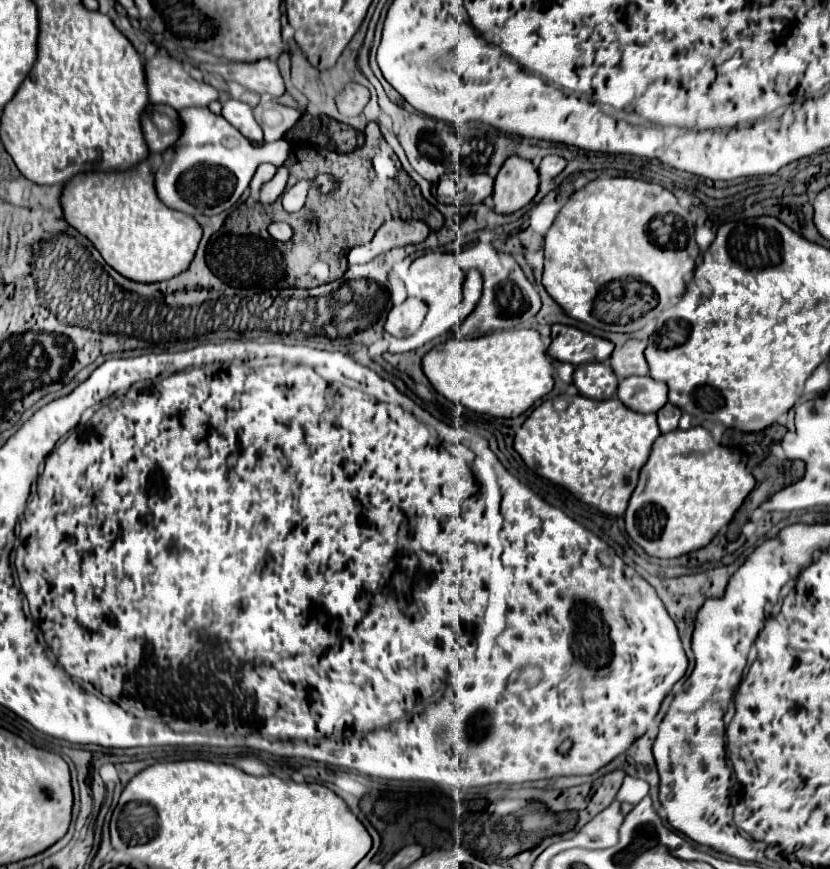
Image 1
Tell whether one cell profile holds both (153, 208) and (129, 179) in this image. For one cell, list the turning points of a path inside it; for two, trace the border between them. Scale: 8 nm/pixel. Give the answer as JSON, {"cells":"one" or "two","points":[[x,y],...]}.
{"cells":"one","points":[[149,191]]}

